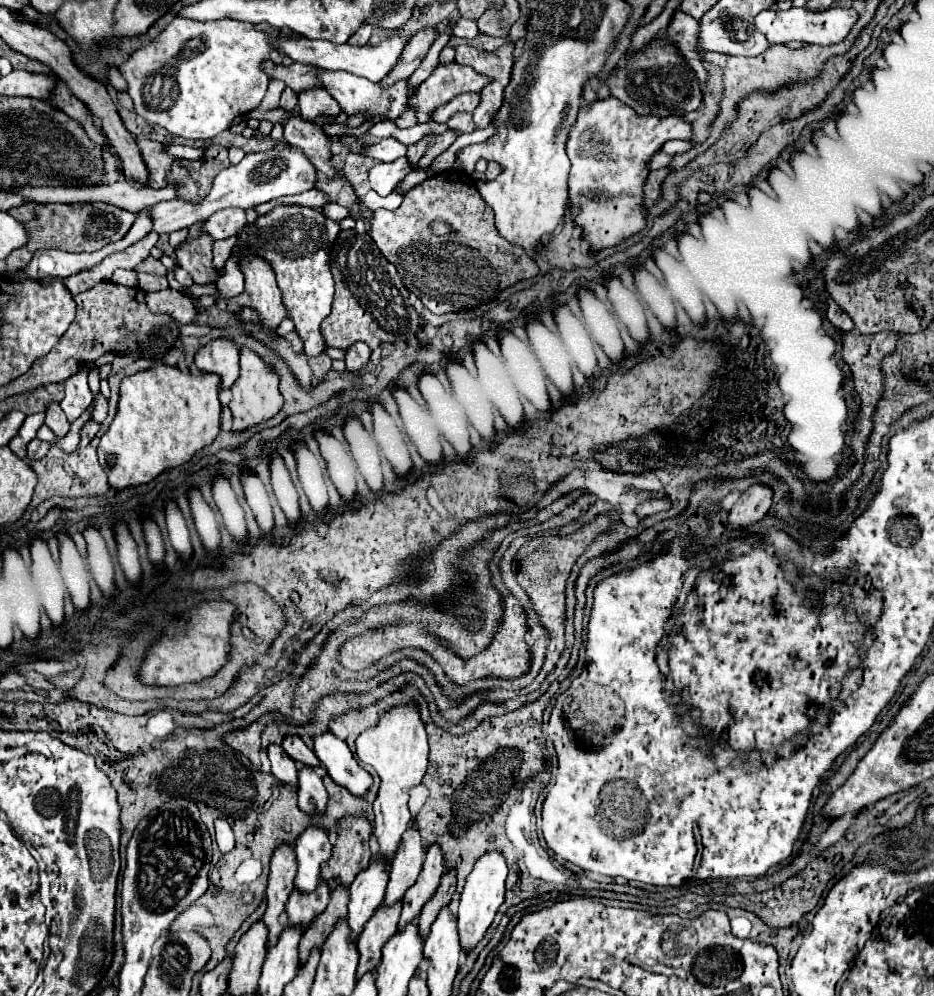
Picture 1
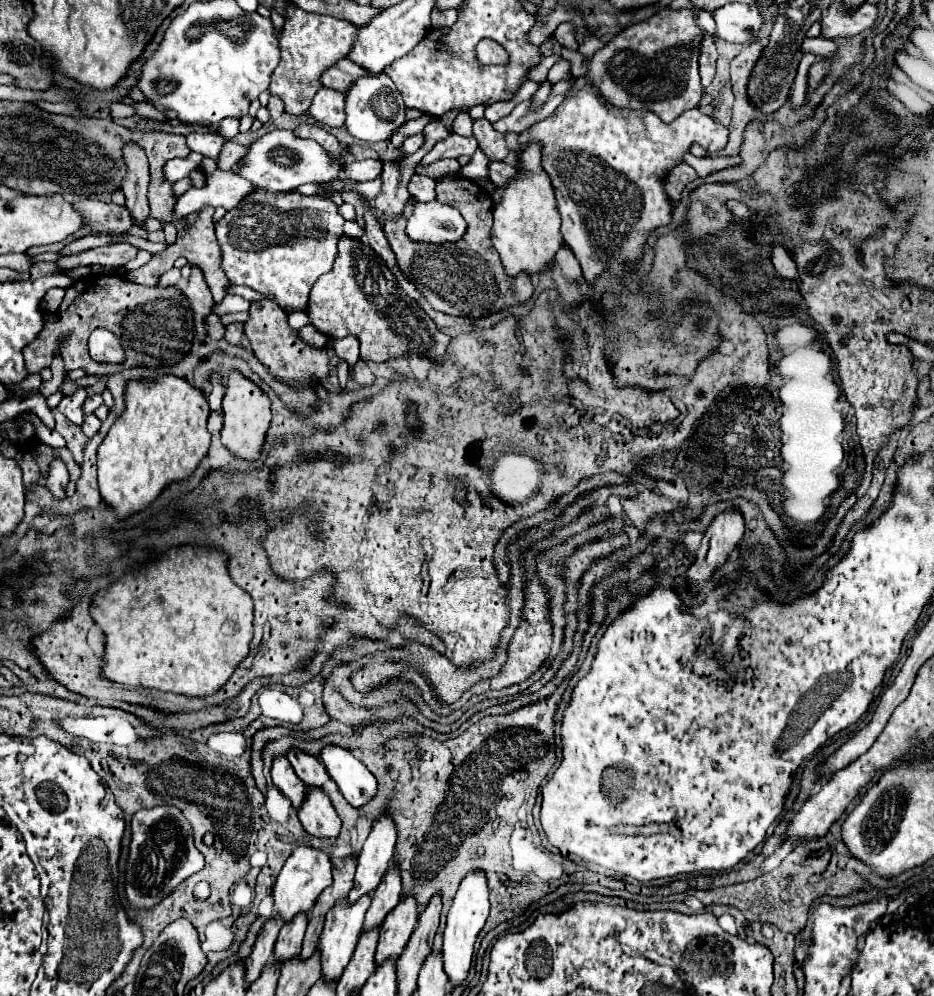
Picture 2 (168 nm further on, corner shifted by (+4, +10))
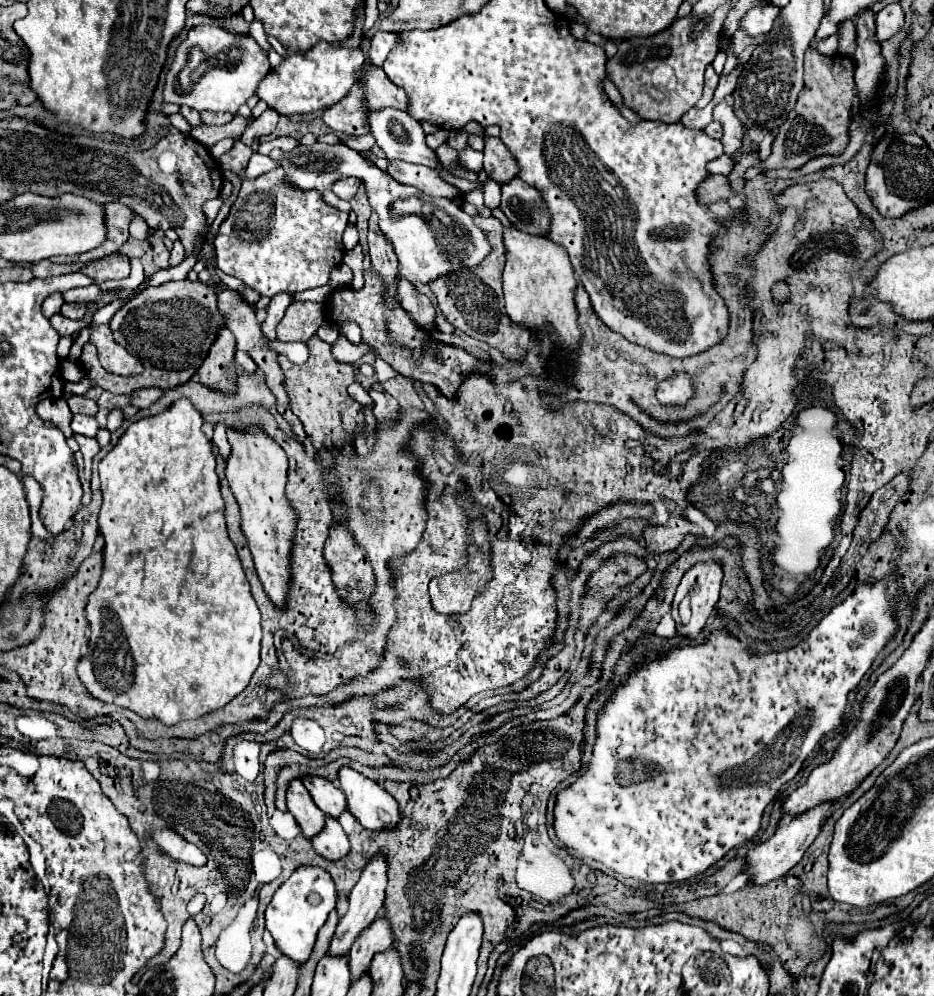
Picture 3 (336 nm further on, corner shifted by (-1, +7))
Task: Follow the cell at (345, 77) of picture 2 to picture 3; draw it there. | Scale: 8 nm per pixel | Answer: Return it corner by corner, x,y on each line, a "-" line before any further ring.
364,63
360,69
358,83
364,89
366,105
372,111
380,109
380,107
406,109
406,105
408,105
408,97
404,95
404,91
400,87
396,87
380,67

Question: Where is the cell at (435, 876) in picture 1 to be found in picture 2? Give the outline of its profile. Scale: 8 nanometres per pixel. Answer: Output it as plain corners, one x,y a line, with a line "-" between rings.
411,896
401,898
397,908
387,914
385,922
379,930
379,944
375,952
375,964
383,964
383,960
397,960
403,948
407,946
407,940
417,924
417,904

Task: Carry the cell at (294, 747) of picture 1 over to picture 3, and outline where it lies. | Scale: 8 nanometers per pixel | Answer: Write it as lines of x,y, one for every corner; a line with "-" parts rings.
304,775
302,777
304,787
308,789
308,793
312,795
314,803
332,817
338,817
342,813
342,809
346,809
346,799
342,795
342,791
328,779
324,777
314,777
314,775

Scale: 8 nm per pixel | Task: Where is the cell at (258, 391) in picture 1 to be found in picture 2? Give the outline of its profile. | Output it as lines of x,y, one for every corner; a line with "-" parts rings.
233,372
229,378
229,386
223,396
223,430
221,430
221,444
243,460
257,460
261,456
265,436
271,424
271,410
269,410
269,398
245,376
239,372

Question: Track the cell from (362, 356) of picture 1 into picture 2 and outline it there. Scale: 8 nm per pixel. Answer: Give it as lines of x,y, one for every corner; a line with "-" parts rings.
359,360
359,362
355,364
355,372
351,374
351,378
353,378
359,386
371,386
371,384
375,382
373,372
369,370
369,366
367,366
363,360

